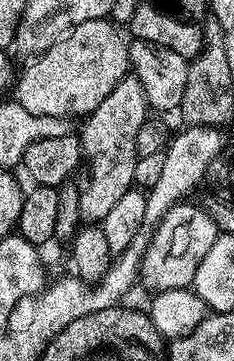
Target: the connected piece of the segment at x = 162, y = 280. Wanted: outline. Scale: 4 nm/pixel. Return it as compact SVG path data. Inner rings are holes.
M181 202L165 214L159 225L152 230L145 256L141 260L139 283L155 294L166 290L178 290L191 285L202 258L206 258L210 246L214 246L218 229L208 215L207 207L199 208L191 202Z

